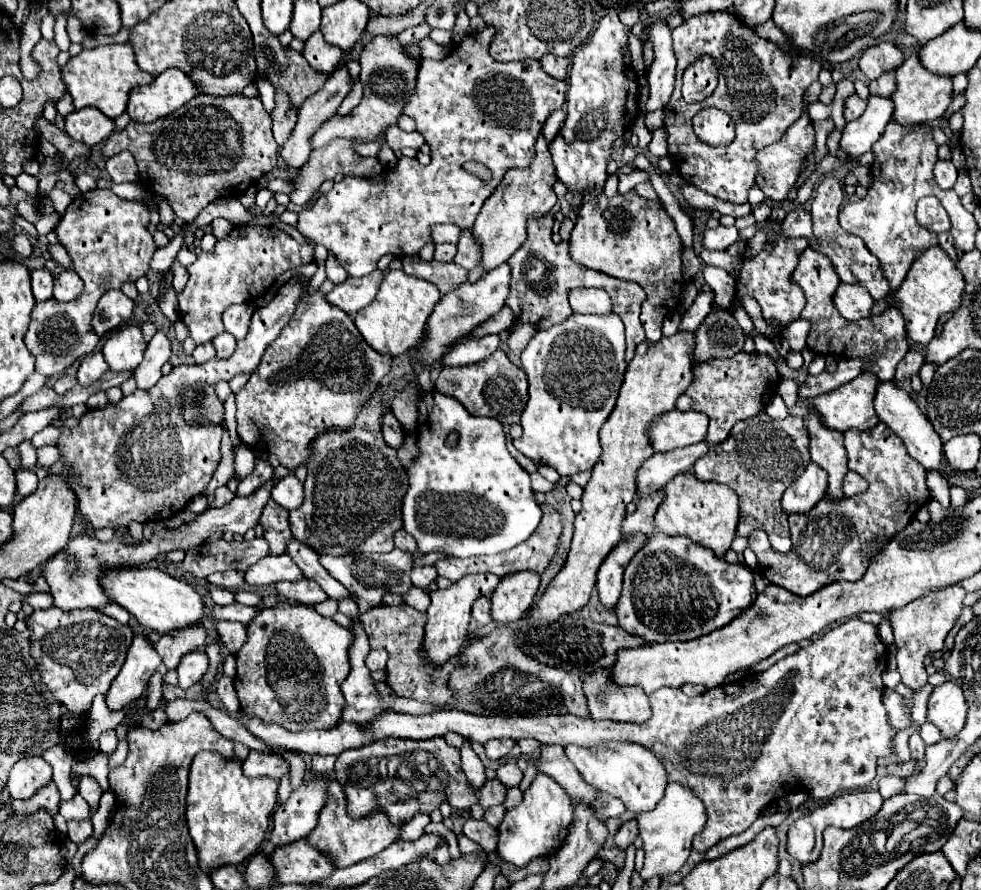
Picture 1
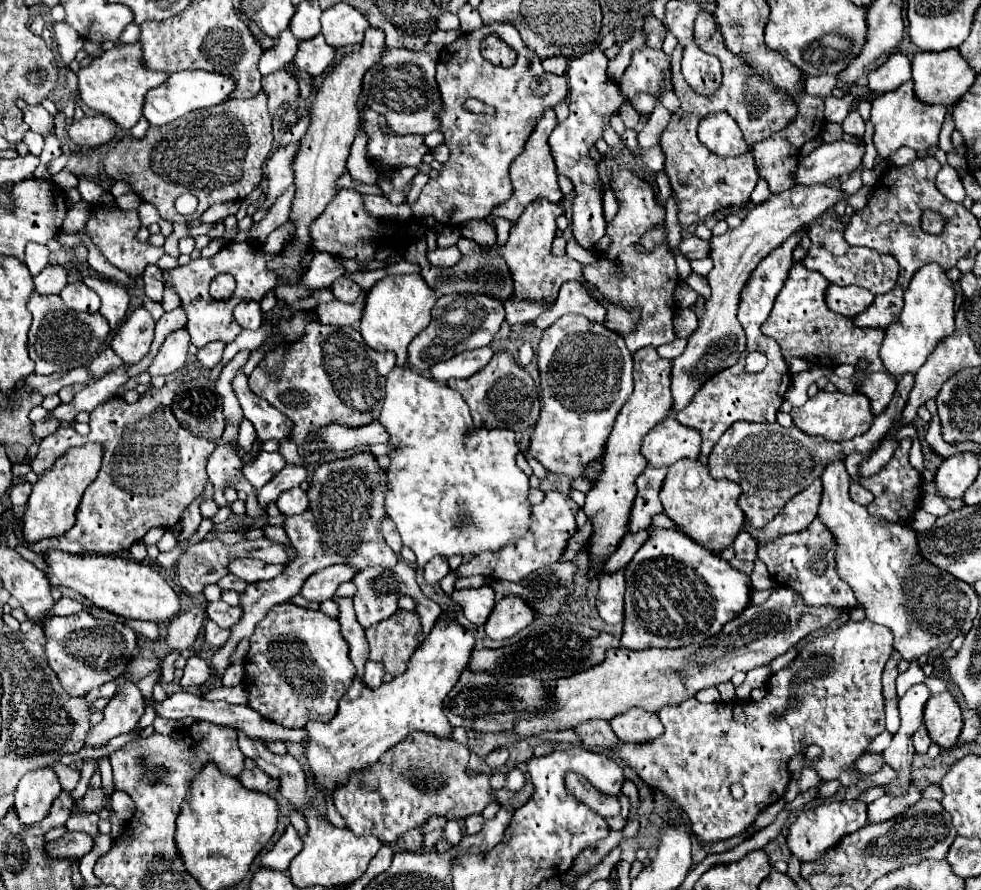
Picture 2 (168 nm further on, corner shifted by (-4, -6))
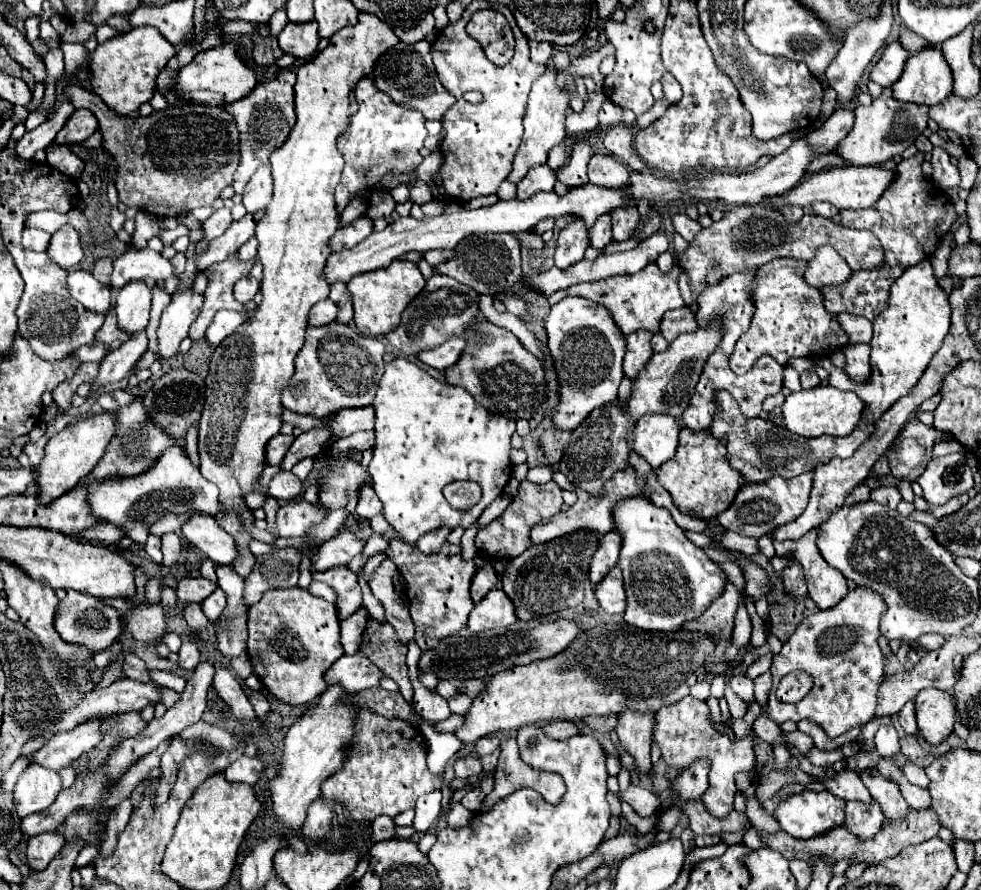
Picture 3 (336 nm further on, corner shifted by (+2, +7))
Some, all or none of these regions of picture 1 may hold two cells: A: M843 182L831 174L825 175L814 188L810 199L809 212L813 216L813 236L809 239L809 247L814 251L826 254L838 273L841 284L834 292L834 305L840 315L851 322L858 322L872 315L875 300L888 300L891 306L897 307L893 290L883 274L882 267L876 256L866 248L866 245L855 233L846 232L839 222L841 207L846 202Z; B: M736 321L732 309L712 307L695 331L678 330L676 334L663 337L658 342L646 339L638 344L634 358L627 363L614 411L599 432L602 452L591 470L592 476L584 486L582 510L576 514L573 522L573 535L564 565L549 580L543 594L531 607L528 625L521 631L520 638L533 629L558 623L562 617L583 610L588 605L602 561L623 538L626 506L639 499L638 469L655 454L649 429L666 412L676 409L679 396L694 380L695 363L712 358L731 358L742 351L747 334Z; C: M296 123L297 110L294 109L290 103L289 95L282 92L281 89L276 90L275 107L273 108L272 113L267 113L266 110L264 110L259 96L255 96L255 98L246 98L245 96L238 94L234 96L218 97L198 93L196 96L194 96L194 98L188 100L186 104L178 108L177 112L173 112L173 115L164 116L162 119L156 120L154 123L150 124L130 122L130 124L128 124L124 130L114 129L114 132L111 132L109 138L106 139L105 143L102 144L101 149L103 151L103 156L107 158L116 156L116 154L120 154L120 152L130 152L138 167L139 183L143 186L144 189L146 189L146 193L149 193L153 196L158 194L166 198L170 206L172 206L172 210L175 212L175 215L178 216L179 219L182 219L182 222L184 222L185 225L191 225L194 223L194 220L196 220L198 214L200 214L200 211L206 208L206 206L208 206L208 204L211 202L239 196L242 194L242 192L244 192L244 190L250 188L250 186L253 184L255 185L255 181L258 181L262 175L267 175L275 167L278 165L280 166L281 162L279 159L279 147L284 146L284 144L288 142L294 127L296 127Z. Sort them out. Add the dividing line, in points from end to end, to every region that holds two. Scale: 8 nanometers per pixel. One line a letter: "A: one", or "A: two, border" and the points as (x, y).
A: two, border (841, 283), (845, 282), (862, 286), (874, 301)
B: two, border (695, 331), (693, 350), (695, 362)
C: two, border (269, 113), (272, 134), (279, 146)

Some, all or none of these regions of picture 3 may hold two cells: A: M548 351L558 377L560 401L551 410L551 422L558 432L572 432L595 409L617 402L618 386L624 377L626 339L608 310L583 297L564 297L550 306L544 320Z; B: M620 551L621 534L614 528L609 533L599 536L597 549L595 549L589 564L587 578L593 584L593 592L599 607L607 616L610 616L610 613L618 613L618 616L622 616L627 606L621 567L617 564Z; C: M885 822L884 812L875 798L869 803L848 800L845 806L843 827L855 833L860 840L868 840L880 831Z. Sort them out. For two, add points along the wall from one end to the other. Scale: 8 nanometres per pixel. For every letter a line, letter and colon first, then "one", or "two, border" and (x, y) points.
A: one
B: two, border (617, 564), (605, 575), (593, 586)
C: one

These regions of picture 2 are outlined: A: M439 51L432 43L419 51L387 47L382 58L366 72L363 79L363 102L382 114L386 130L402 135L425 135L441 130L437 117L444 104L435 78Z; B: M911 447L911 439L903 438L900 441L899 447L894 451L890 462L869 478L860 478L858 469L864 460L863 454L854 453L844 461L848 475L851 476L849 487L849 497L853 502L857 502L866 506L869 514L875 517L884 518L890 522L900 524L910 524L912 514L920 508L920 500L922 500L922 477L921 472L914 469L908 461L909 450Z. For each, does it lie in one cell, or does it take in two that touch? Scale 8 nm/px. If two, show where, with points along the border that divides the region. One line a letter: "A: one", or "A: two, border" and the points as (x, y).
A: one
B: two, border (852, 480), (865, 487), (873, 496), (867, 507)

